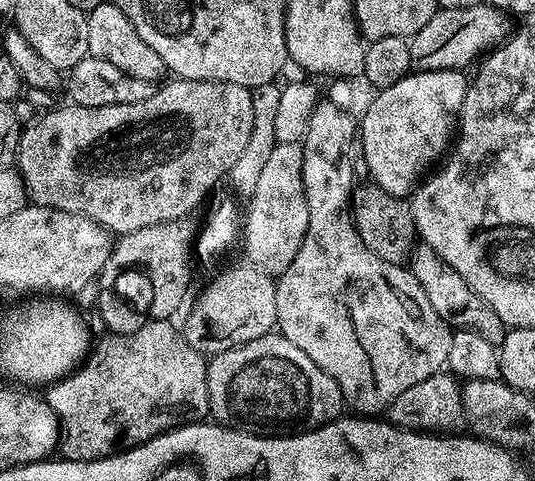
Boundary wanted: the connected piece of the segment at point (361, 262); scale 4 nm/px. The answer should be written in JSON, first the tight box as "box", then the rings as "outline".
{"box":[275,101,453,416],"outline":[[[320,101],[313,109],[308,126],[303,131],[300,143],[303,152],[303,182],[307,200],[307,232],[295,260],[276,279],[275,312],[276,329],[295,348],[307,352],[327,376],[335,380],[344,405],[350,411],[361,416],[377,416],[388,411],[389,405],[407,388],[427,380],[433,374],[442,373],[447,363],[447,352],[451,352],[453,330],[431,308],[431,300],[419,288],[419,280],[404,265],[388,262],[363,244],[357,234],[350,215],[346,209],[351,193],[355,188],[353,182],[353,154],[355,158],[355,139],[359,134],[359,122],[354,115],[336,107],[331,101]]]}

